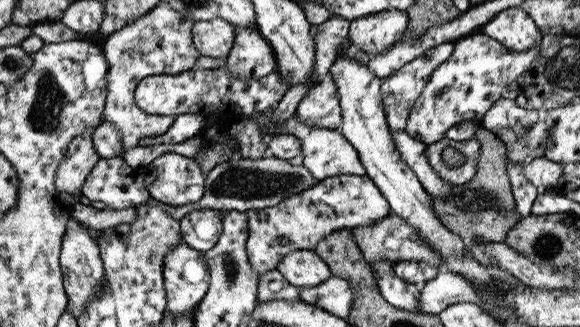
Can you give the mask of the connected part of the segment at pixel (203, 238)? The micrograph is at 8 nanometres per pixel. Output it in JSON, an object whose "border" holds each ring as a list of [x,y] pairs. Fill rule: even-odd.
{"border":[[[198,209],[180,219],[181,234],[185,244],[202,252],[209,251],[219,241],[223,211]]]}

